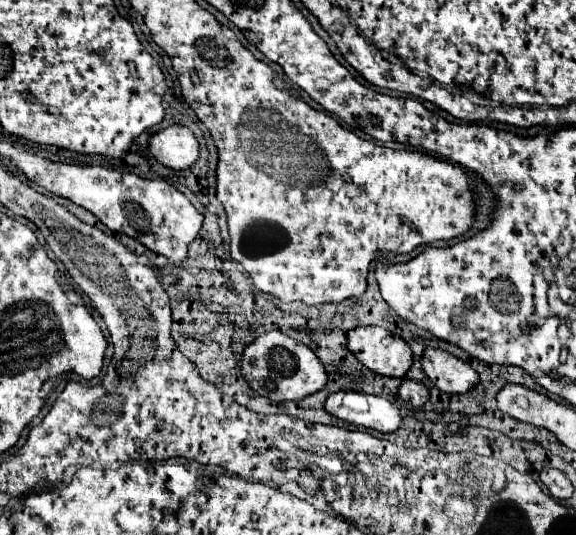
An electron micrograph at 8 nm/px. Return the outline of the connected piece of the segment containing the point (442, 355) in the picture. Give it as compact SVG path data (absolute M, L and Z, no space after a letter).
M433 347L425 349L421 357L421 369L443 393L467 393L479 383L479 375L469 363Z

